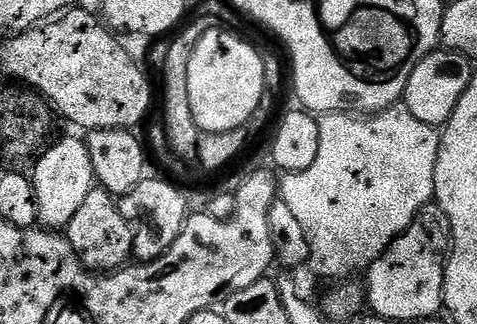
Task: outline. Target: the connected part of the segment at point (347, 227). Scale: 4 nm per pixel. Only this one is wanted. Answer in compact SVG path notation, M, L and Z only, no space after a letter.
M405 105L388 107L369 117L355 117L350 113L326 113L318 119L318 128L320 129L320 149L316 153L316 161L312 161L312 165L308 165L308 169L291 171L281 176L280 198L292 208L292 213L296 213L300 225L304 225L306 236L310 242L308 267L311 267L318 275L334 279L330 281L338 281L343 277L353 276L350 275L353 271L360 270L359 272L361 272L363 269L369 268L375 259L379 259L390 248L396 237L400 237L406 232L408 225L412 225L412 221L421 213L423 207L434 199L434 174L436 173L440 131L437 126L424 124L419 118L414 117Z

